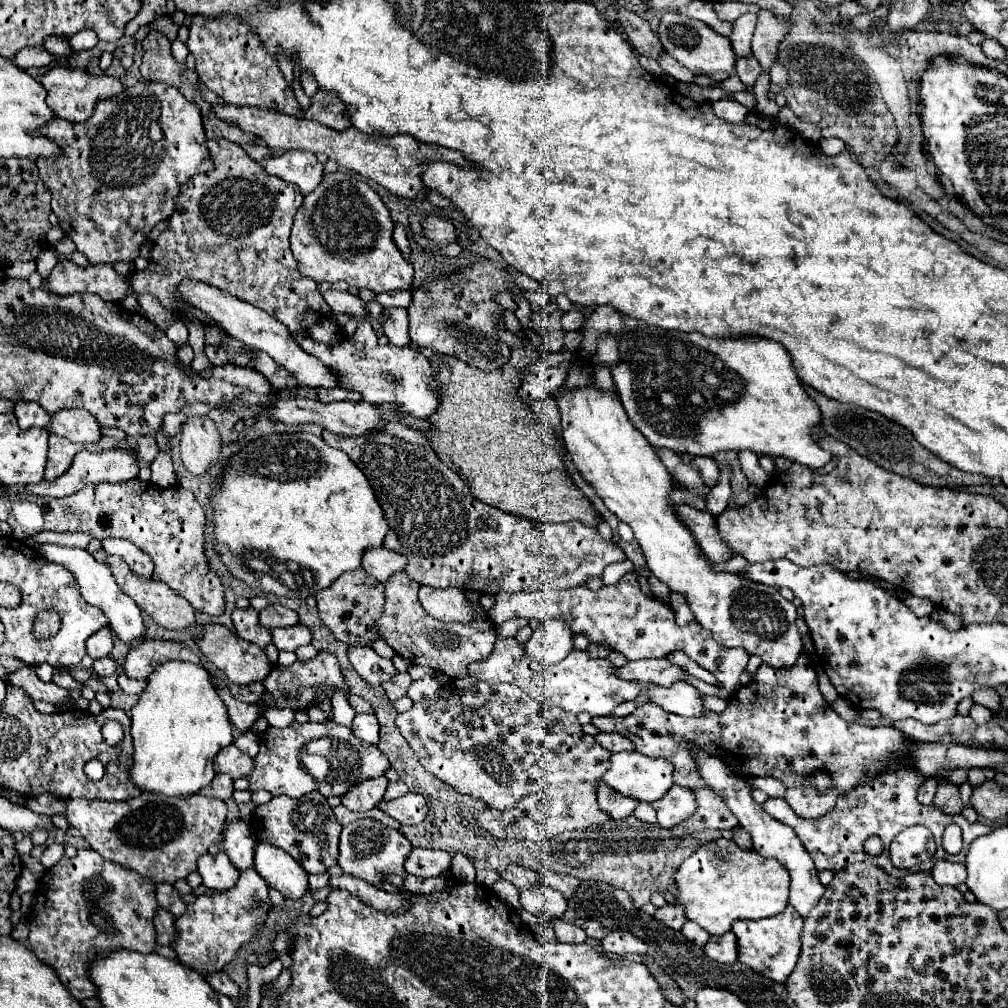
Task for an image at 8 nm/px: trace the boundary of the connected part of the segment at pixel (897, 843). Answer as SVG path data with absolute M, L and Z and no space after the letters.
M914 824L914 826L905 829L904 831L899 833L894 838L894 840L892 841L892 843L891 843L890 847L889 847L889 855L890 855L890 859L891 859L891 862L892 862L893 866L898 868L898 869L910 869L910 868L914 868L914 867L922 865L922 871L923 870L924 871L929 871L933 867L933 865L929 864L929 863L934 863L938 859L946 859L946 858L934 858L934 854L936 854L934 852L936 852L936 850L938 850L938 846L936 846L936 840L934 840L934 836L932 836L932 830L930 830L930 828L926 828L926 826L922 826L922 824Z

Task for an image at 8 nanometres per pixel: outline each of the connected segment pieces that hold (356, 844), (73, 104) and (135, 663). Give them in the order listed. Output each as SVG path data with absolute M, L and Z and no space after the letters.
M364 818L352 824L346 824L340 834L340 854L338 854L338 866L356 878L362 878L370 884L382 882L382 872L384 874L404 874L404 860L408 858L412 850L412 844L398 832L382 824L380 820Z
M56 66L56 68L50 68L48 72L44 72L42 78L40 78L40 84L48 92L46 104L52 108L54 116L58 116L62 120L68 120L68 122L88 120L88 116L92 116L94 106L96 106L98 100L112 98L112 96L122 92L122 84L120 84L118 78L112 78L112 76L92 76L86 70L66 68L66 66Z
M144 640L138 644L138 648L132 648L128 652L128 658L124 662L124 670L130 678L148 678L160 662L168 660L184 660L200 664L200 658L186 648L182 642L164 642L164 640Z

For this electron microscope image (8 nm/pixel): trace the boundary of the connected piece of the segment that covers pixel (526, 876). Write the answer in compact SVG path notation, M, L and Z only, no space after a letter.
M508 866L504 872L502 872L502 878L512 882L518 890L522 888L532 888L536 884L542 884L540 876L536 872L530 872L530 870L524 870L520 866Z

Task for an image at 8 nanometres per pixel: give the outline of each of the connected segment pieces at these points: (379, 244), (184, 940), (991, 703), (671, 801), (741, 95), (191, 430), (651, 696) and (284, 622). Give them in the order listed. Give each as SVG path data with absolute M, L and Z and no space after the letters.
M336 170L326 174L322 182L308 196L304 196L304 202L294 216L290 246L294 258L298 260L298 270L316 282L344 280L350 286L370 288L376 294L384 290L414 290L414 268L396 248L392 240L392 228L394 224L382 198L364 180L354 178L346 170Z
M254 868L240 872L238 884L228 892L206 892L186 906L186 912L174 920L176 940L170 948L176 952L182 964L196 968L204 978L208 974L224 970L232 962L242 944L254 938L264 924L272 904L268 900L268 884L256 874Z
M982 688L982 690L976 690L974 692L974 696L972 696L972 700L976 702L976 704L982 704L982 706L986 706L986 708L990 708L992 712L998 712L1000 710L1000 696L996 694L996 690L994 688Z
M674 784L668 790L668 794L664 794L660 800L652 802L652 806L658 814L658 824L664 828L672 828L692 816L692 812L696 810L696 798L690 790Z
M736 92L736 94L730 94L730 98L740 102L742 106L746 106L748 110L756 108L756 96L754 96L754 92Z
M208 416L186 418L180 432L180 454L190 472L206 472L220 458L220 446L222 436Z
M674 682L672 686L650 686L646 690L646 696L652 704L660 706L666 712L680 714L680 716L700 716L704 714L704 704L702 696L698 694L696 688L684 684L684 682Z
M270 604L264 610L260 610L260 624L264 628L284 628L298 622L298 614L282 604Z

